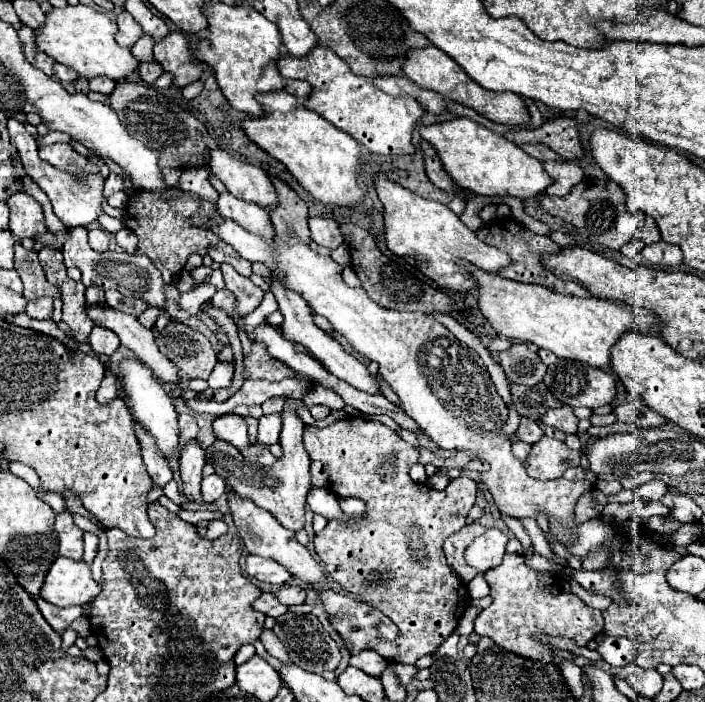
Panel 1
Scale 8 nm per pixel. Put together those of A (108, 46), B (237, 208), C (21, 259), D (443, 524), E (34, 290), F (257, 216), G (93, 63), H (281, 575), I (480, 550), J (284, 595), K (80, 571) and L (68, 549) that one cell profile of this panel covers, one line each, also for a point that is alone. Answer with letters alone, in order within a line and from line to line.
A G
B F
C E
D
H
I
J
K
L

